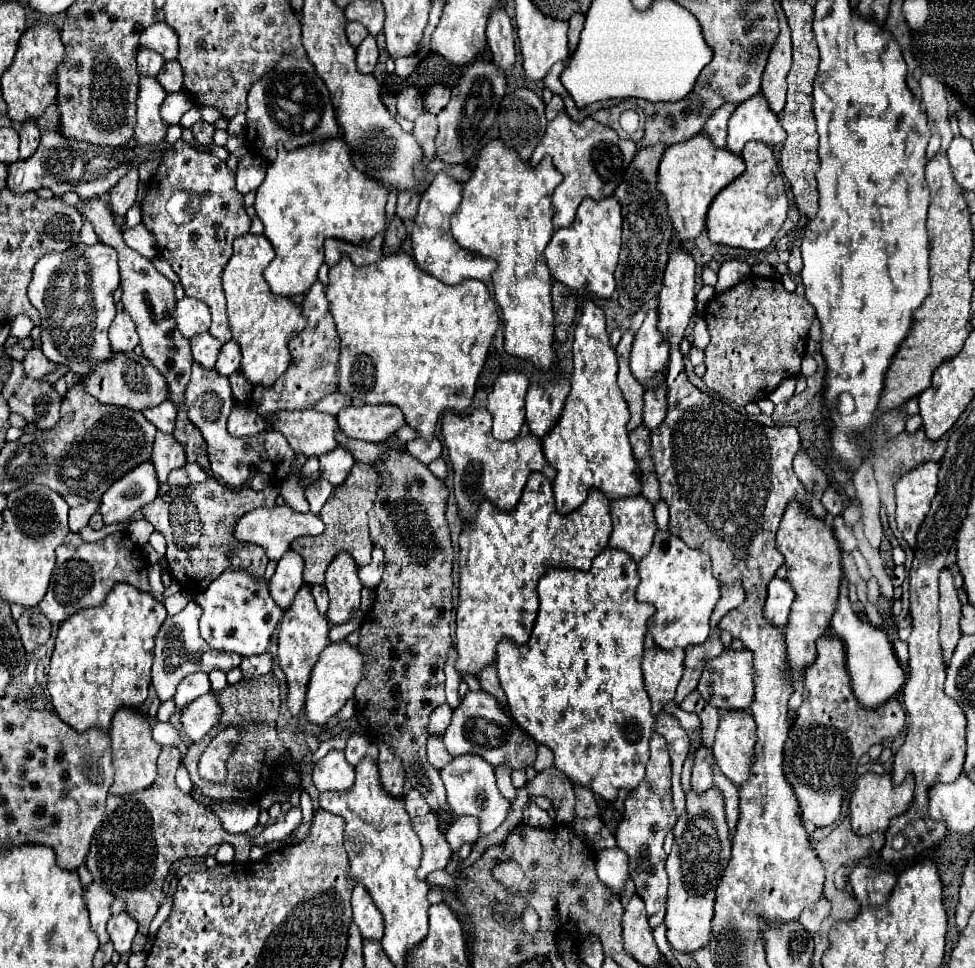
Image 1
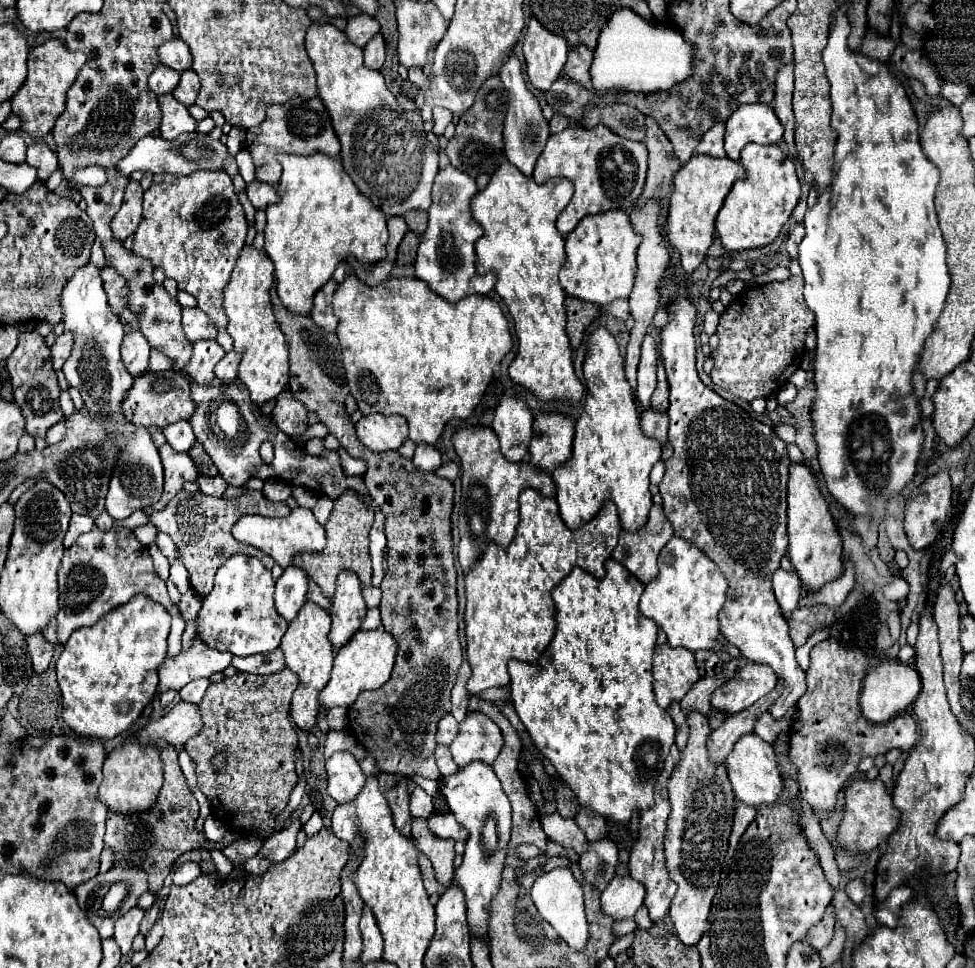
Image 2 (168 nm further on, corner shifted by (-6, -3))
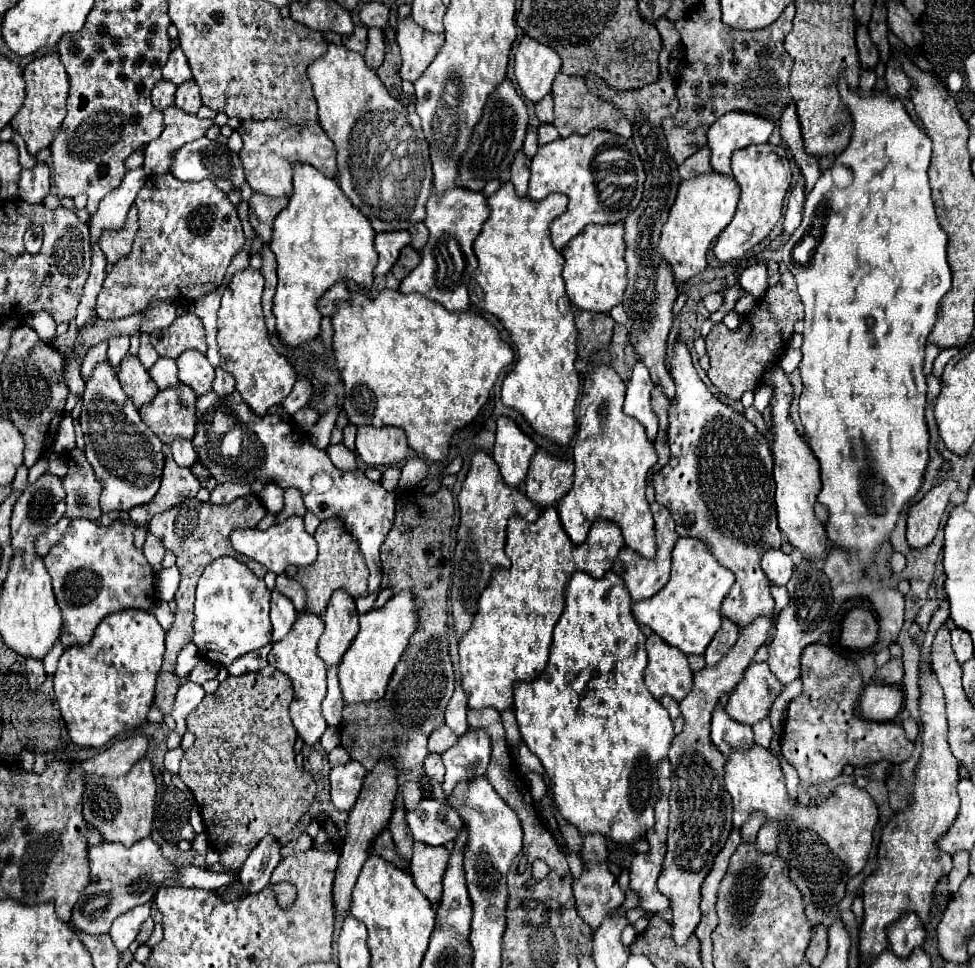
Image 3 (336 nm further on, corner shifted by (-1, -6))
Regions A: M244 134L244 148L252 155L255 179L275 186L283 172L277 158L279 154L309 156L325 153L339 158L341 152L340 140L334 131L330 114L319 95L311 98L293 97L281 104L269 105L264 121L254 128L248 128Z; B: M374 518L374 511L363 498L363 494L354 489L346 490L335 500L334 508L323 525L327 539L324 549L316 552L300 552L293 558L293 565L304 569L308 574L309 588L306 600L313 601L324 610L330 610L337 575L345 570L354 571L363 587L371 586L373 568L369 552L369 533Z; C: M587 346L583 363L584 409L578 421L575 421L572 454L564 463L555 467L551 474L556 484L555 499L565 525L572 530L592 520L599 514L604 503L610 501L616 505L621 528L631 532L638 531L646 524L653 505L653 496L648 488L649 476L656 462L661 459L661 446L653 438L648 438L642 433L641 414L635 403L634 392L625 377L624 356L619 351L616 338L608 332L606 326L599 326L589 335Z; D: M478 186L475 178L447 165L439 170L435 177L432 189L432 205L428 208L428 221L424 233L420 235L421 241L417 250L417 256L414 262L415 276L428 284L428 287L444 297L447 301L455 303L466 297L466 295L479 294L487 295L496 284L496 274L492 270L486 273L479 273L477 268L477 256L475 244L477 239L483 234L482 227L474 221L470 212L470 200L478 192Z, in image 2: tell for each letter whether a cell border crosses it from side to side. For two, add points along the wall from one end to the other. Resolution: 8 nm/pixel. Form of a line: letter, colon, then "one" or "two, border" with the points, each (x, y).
A: one
B: two, border (309, 580), (320, 589), (330, 598)
C: one
D: one

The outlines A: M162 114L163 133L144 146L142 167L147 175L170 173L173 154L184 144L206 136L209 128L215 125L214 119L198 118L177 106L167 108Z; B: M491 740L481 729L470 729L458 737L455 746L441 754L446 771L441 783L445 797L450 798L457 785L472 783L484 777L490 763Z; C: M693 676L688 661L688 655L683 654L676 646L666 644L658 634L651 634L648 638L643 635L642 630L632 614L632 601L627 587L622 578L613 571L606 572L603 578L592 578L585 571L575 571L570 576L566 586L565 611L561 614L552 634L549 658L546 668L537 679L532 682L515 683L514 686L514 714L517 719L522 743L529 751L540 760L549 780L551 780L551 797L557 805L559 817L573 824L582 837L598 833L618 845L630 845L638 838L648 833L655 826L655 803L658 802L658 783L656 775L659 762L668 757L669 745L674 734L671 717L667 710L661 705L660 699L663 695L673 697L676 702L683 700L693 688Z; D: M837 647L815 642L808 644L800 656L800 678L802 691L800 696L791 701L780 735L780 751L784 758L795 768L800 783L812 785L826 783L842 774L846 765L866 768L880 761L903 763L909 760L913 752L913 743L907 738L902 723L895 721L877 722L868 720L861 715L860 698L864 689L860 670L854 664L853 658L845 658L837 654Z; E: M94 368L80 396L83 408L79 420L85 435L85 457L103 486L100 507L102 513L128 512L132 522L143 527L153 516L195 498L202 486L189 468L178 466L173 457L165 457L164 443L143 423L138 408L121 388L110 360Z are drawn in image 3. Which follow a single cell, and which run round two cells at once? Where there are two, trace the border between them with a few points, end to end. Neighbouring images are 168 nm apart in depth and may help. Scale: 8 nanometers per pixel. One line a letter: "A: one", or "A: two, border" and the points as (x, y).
A: one
B: one
C: two, border (646, 638), (645, 651), (647, 662), (643, 671), (643, 680), (648, 691), (659, 701)
D: one
E: two, border (166, 458), (156, 493), (148, 502), (136, 505), (127, 511)

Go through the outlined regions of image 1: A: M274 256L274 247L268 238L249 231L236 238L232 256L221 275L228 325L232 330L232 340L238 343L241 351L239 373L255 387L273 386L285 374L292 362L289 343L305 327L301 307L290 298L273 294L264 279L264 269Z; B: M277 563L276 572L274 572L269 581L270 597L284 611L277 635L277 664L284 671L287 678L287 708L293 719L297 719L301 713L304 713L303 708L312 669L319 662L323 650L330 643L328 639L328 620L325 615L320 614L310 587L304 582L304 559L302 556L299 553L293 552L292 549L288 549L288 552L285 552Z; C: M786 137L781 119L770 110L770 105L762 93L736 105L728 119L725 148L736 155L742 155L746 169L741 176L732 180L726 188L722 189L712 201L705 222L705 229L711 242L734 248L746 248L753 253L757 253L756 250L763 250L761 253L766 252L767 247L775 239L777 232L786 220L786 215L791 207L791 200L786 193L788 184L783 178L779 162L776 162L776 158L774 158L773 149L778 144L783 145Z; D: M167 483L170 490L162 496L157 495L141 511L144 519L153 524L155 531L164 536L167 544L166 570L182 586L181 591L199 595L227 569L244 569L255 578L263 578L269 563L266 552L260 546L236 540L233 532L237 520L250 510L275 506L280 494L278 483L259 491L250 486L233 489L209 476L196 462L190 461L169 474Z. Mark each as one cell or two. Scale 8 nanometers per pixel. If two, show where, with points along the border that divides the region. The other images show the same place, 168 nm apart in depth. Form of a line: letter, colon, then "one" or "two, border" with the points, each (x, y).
A: one
B: two, border (304, 582), (297, 590), (291, 604), (284, 611)
C: two, border (772, 147), (764, 141), (751, 140), (743, 146), (740, 151), (741, 154)
D: two, border (210, 476), (200, 483), (173, 485), (171, 487)

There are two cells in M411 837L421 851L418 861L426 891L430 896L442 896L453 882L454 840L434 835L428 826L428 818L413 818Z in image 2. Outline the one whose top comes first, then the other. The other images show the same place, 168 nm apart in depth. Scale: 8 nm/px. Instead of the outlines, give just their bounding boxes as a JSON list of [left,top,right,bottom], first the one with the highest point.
[[411,818,454,884],[419,854,452,896]]

